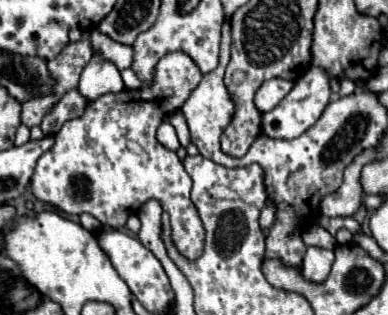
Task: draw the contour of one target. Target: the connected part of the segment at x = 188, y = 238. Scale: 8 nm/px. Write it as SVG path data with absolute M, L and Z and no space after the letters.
M168 52L156 64L154 80L150 86L142 86L138 90L122 90L116 94L110 92L90 102L80 118L68 120L60 128L60 132L54 134L54 146L40 156L32 176L34 196L72 216L78 216L82 212L92 214L106 228L122 228L128 216L136 214L138 208L146 200L150 200L150 196L158 196L158 200L162 200L162 208L170 214L174 244L178 244L178 250L184 256L196 260L204 248L204 232L202 222L198 220L198 212L194 212L194 204L190 204L190 176L182 168L182 160L176 156L176 152L164 148L156 140L156 130L168 114L178 110L186 102L200 80L202 72L186 52Z

